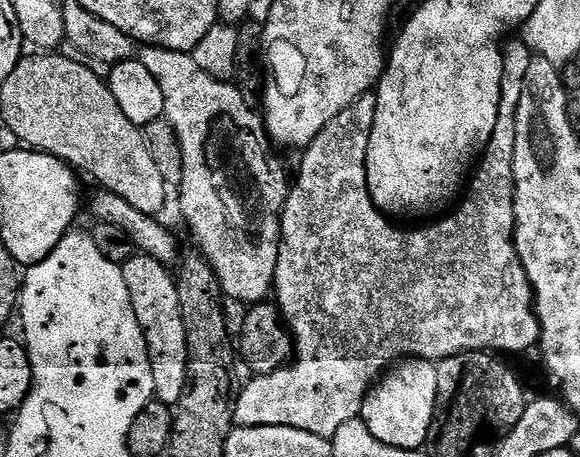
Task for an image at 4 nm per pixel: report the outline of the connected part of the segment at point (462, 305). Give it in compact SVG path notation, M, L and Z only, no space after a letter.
M515 39L515 41L507 40L502 50L502 98L500 99L500 115L496 119L496 131L492 131L492 139L486 144L486 148L477 162L476 168L473 170L472 176L468 181L468 188L465 190L464 196L461 198L462 206L455 211L451 217L443 219L439 225L426 225L423 229L397 229L395 222L391 220L387 214L383 213L381 209L374 206L373 199L370 198L370 192L368 191L368 175L366 174L366 160L368 159L368 147L370 146L370 140L372 139L372 127L376 123L376 107L378 106L378 98L373 92L364 94L360 99L356 99L348 107L344 107L344 111L340 111L340 115L336 115L336 119L332 119L332 123L328 123L328 127L324 127L324 131L320 131L320 135L316 135L316 139L307 145L304 152L301 154L302 166L298 169L298 182L293 182L291 191L286 196L286 206L282 212L282 242L280 243L280 251L278 252L278 262L276 263L276 275L274 276L274 288L273 292L278 293L276 298L276 304L282 311L282 316L294 338L294 356L289 365L283 365L281 369L272 371L271 373L264 373L261 375L251 376L250 382L241 386L238 402L234 408L234 425L238 427L256 427L257 425L279 425L280 427L296 427L300 431L308 431L312 435L320 435L327 439L332 439L336 435L336 431L340 431L340 427L344 427L344 423L349 421L359 420L362 412L362 400L366 398L367 393L370 392L372 386L375 384L376 378L387 368L386 361L389 363L397 362L399 359L405 359L408 357L422 357L426 361L433 361L435 363L443 361L445 357L451 357L457 353L472 353L475 351L499 351L503 349L506 353L522 353L525 349L530 349L539 344L542 336L542 328L538 325L538 314L534 311L534 289L530 285L528 275L524 271L522 266L522 260L518 258L518 252L514 246L514 148L516 147L516 119L518 115L518 108L520 107L521 96L524 95L524 79L528 79L528 63L532 63L532 59L535 54L529 47L526 46L526 42L521 39Z

